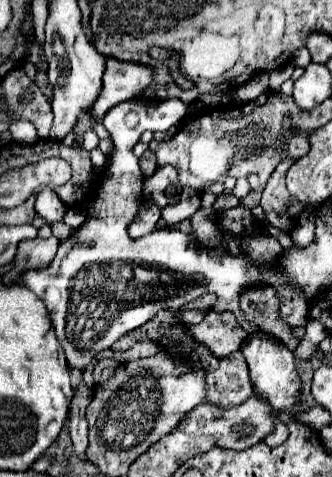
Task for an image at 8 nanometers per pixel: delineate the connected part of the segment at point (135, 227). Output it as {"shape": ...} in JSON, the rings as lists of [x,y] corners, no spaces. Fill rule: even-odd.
{"shape":[[[143,202],[137,212],[137,218],[133,220],[133,224],[129,228],[129,236],[141,238],[141,236],[153,232],[159,224],[159,218],[161,218],[161,208],[155,208],[155,204],[151,204],[151,202]]]}

